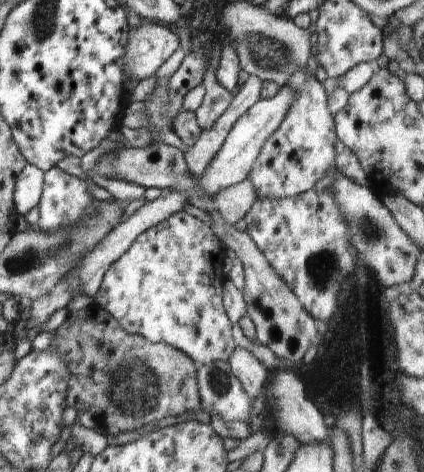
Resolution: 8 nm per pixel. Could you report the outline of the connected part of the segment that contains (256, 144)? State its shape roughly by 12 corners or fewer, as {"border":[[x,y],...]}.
{"border":[[285,85],[239,117],[199,178],[215,196],[249,178],[295,101]]}

